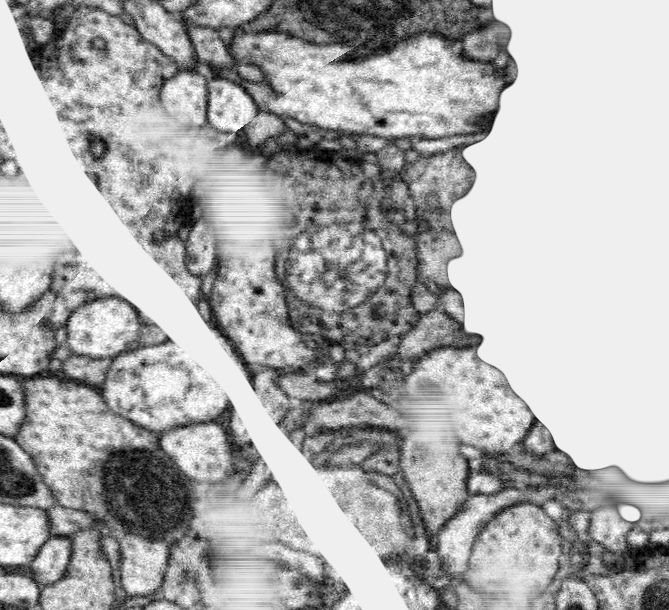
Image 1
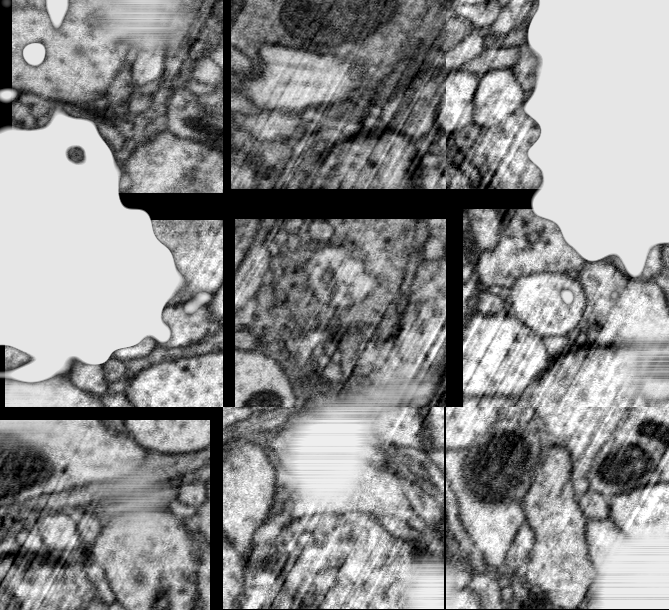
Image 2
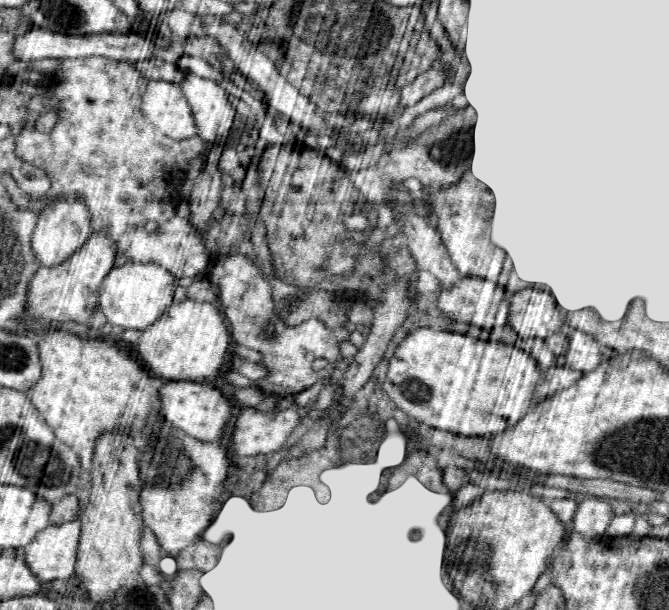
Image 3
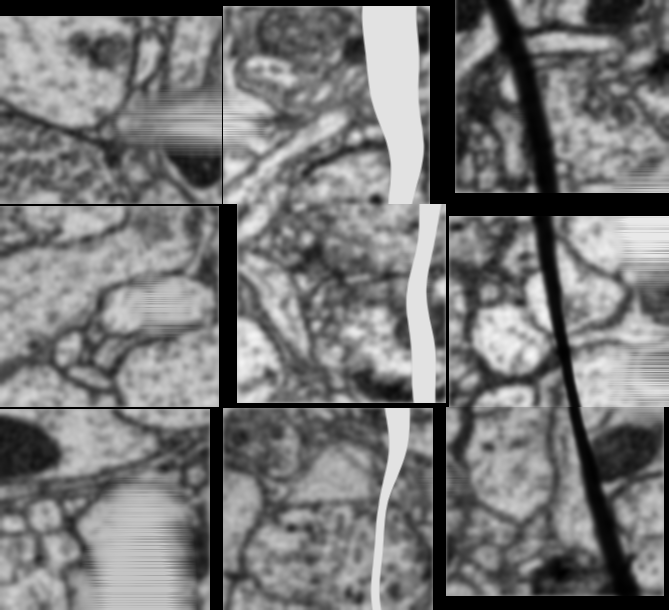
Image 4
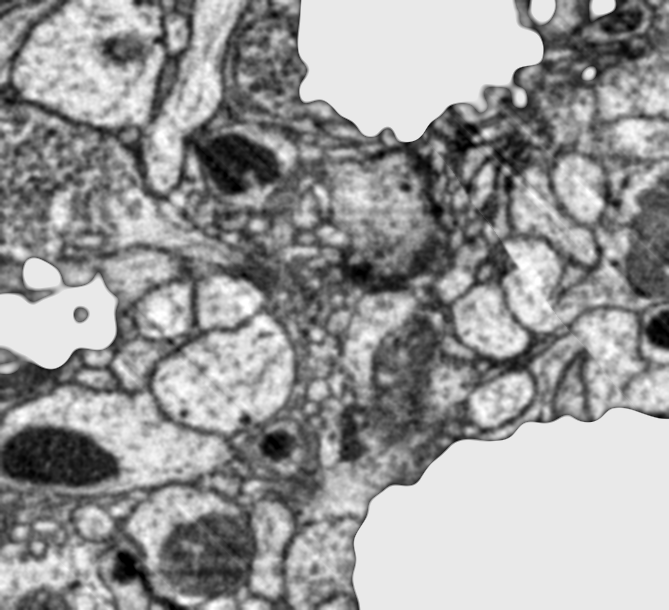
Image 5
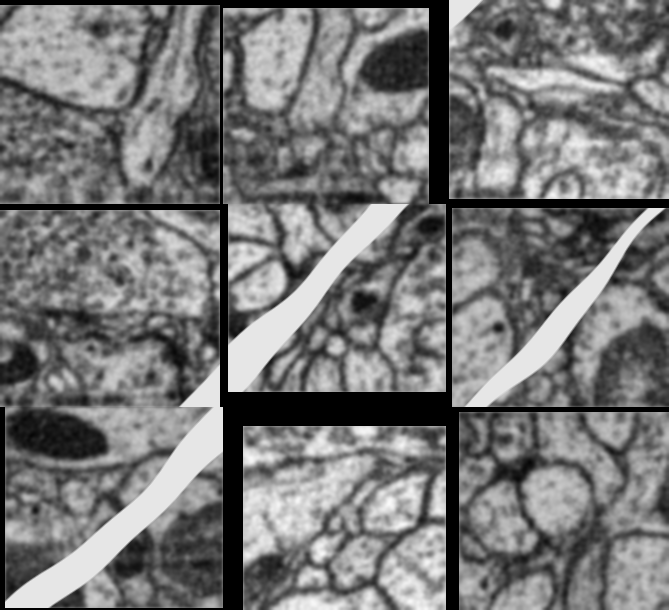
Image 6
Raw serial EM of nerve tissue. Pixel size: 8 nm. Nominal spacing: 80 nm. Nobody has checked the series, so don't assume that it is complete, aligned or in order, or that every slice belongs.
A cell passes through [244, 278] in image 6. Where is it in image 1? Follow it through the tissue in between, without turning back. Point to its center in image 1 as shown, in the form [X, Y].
[183, 97]

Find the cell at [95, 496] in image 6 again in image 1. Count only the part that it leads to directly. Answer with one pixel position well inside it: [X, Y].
[608, 526]

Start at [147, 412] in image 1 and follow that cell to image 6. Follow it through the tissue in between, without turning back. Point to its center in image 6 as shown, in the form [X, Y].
[498, 517]

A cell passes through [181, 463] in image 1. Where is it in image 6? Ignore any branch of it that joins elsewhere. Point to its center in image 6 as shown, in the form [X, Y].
[523, 598]

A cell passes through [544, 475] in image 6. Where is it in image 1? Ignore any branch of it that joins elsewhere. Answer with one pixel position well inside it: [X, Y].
[99, 328]

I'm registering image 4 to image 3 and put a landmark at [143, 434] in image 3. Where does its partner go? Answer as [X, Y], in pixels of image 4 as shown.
[540, 415]

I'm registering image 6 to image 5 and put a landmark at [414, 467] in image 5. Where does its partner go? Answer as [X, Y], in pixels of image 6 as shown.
[643, 57]

